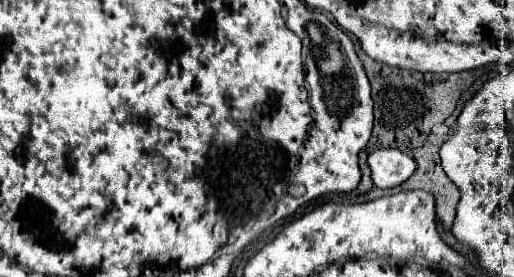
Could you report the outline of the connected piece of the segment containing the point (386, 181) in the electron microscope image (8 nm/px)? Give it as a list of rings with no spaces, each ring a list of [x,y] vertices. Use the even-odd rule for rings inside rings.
[[[378,149],[368,155],[368,165],[372,169],[372,181],[378,189],[392,189],[404,183],[416,169],[410,155],[400,149]]]

